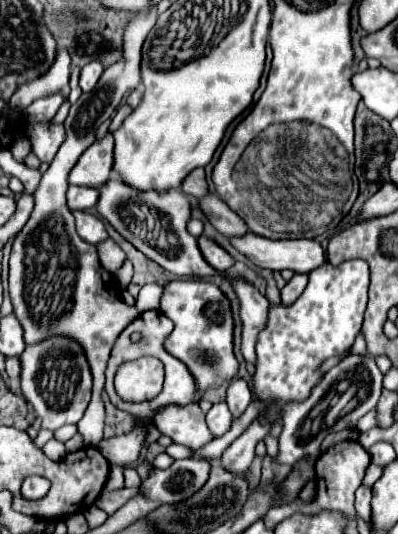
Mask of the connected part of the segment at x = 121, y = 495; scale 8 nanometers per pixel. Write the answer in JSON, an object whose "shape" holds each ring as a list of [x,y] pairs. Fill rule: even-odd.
{"shape":[[[121,488],[121,490],[115,490],[115,492],[109,492],[109,490],[103,490],[95,502],[97,508],[101,508],[103,512],[107,512],[107,516],[113,516],[133,494],[137,494],[137,488],[135,490],[129,490],[129,488]]]}

